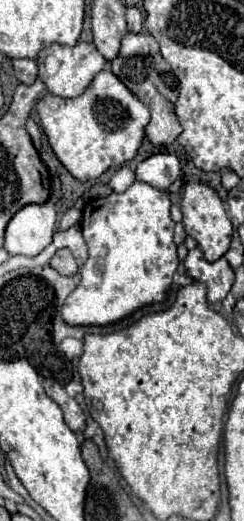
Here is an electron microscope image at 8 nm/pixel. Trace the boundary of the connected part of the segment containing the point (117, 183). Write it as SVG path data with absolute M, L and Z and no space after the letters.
M123 166L113 178L111 178L111 182L109 182L109 186L115 190L115 192L125 192L133 182L135 182L137 178L135 178L135 174L133 174L133 170L129 168L129 166Z

